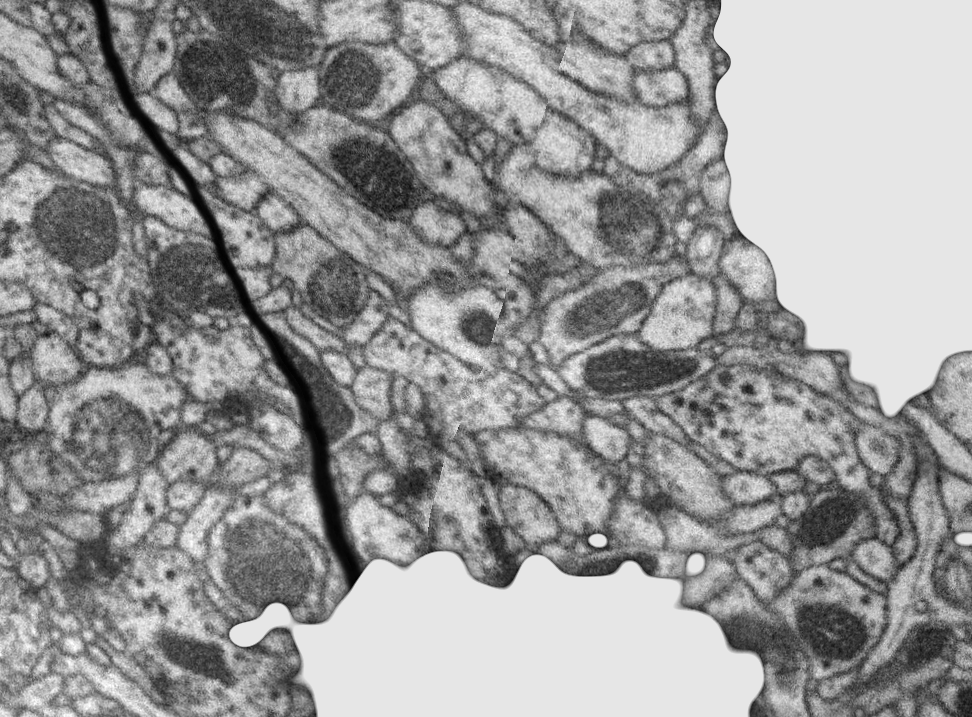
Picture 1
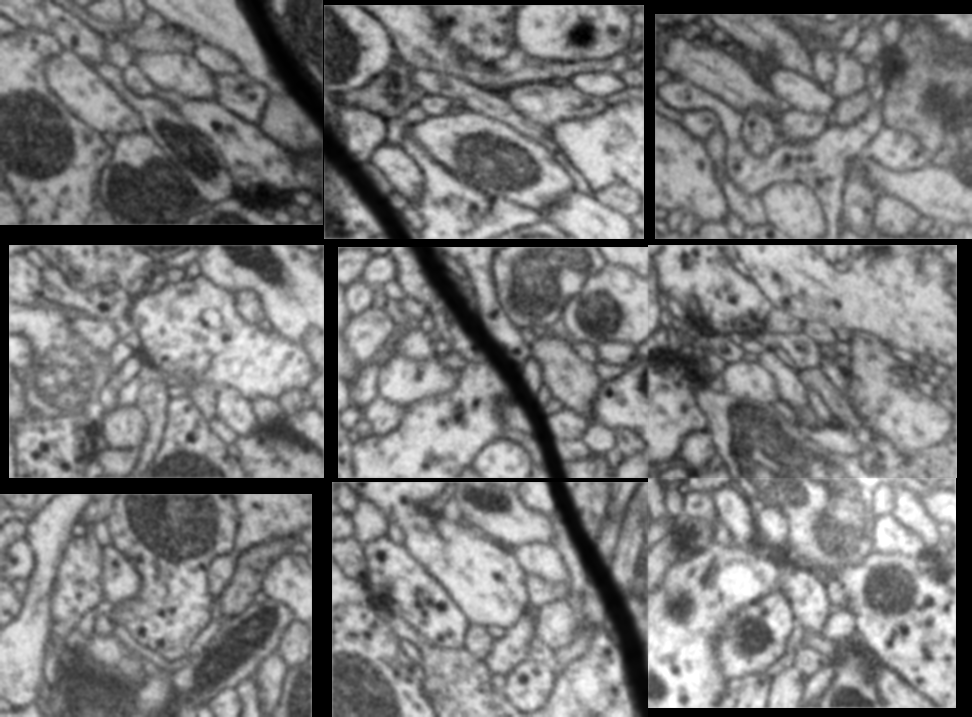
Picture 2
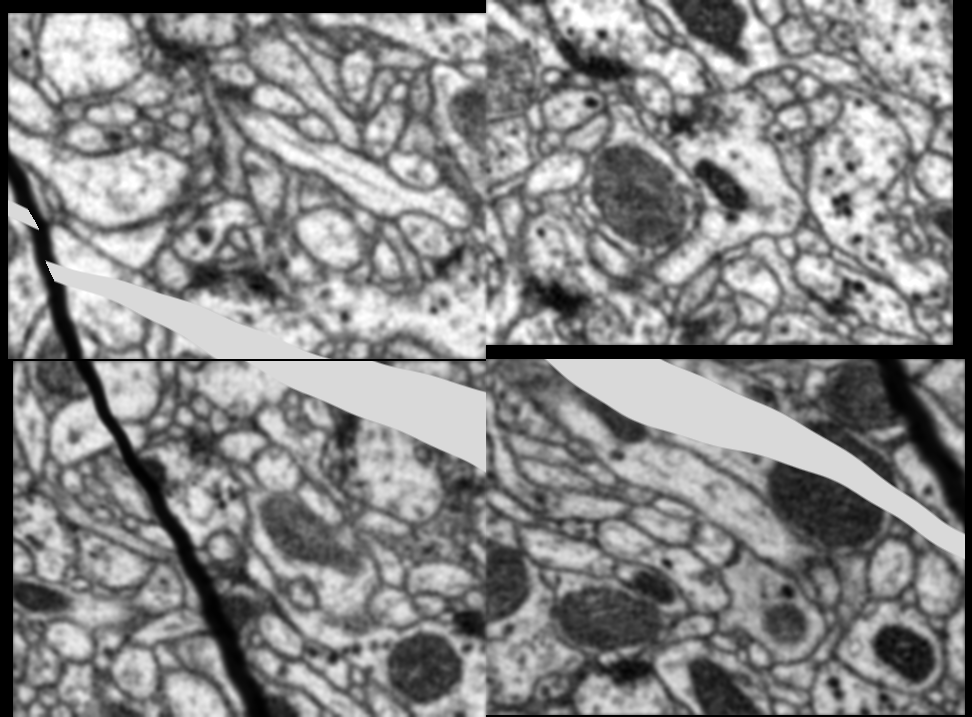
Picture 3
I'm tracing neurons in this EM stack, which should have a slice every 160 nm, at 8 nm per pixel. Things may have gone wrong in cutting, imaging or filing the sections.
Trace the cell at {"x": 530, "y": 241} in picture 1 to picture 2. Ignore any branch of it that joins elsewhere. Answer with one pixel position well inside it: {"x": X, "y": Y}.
{"x": 392, "y": 159}

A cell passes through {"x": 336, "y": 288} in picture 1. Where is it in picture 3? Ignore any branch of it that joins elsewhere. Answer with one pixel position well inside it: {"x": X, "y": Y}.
{"x": 767, "y": 605}

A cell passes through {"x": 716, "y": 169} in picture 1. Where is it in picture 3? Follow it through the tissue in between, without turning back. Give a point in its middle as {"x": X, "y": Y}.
{"x": 198, "y": 244}

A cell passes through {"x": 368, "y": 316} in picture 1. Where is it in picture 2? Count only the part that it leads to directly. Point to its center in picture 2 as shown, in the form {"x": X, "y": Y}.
{"x": 346, "y": 266}

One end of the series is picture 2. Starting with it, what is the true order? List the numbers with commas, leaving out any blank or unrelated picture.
2, 3, 1

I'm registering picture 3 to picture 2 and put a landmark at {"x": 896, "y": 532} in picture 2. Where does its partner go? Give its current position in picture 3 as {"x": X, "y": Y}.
{"x": 415, "y": 614}

